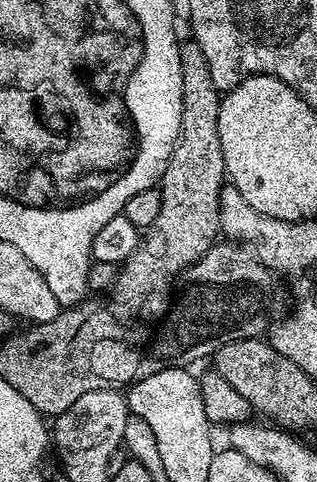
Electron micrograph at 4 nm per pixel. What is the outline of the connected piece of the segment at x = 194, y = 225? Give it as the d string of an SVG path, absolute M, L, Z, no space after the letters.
M181 41L180 63L182 64L182 124L178 132L178 140L174 144L174 152L168 156L166 172L158 183L162 208L154 219L154 224L150 224L150 228L143 235L139 248L119 267L114 287L115 293L120 293L126 301L144 302L144 310L153 320L163 318L164 313L168 311L170 299L174 294L172 281L175 278L177 281L183 271L196 265L196 261L214 245L214 239L221 233L220 189L226 184L222 140L218 140L218 112L222 91L214 84L214 80L210 80L210 64L206 64L206 55L196 41Z

